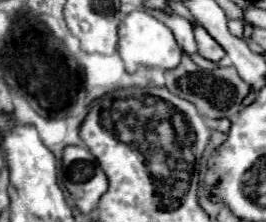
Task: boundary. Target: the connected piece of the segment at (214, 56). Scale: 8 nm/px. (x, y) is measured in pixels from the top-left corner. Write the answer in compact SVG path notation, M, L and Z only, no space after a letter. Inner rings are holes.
M193 25L193 33L195 33L195 41L197 41L197 51L201 57L215 61L215 63L225 57L223 47L201 25Z

